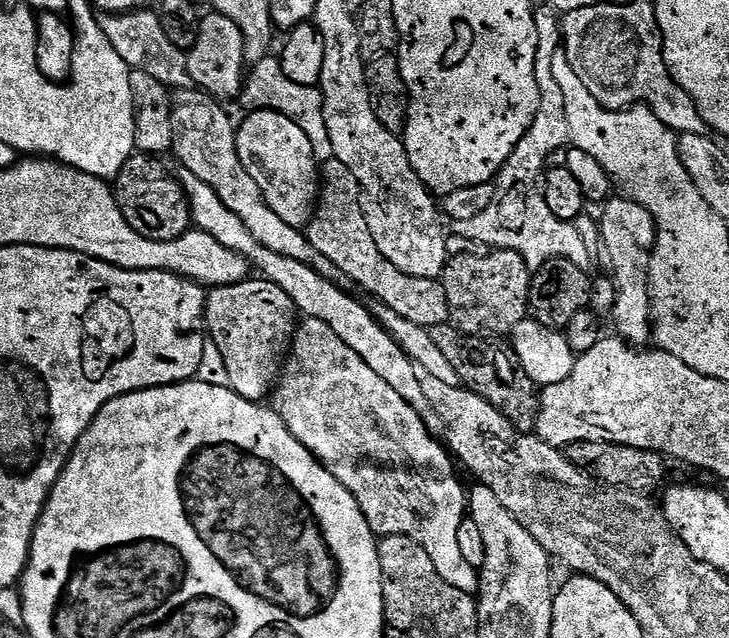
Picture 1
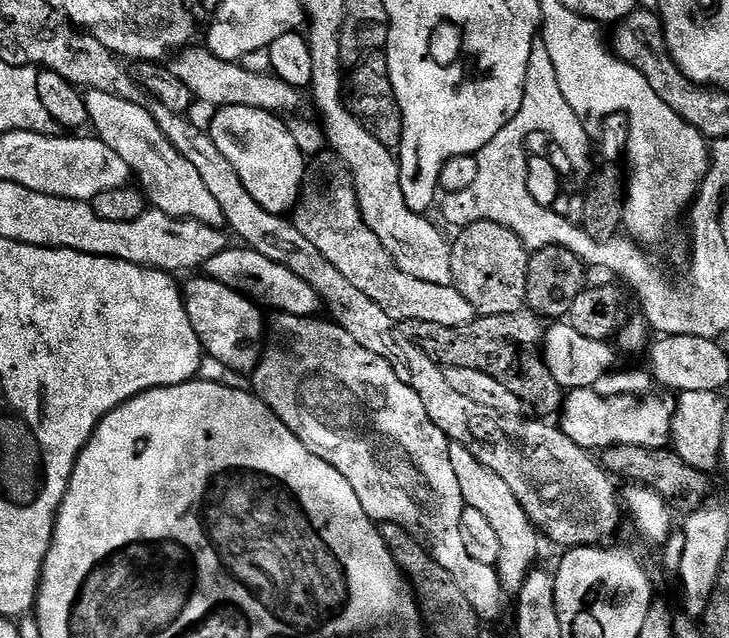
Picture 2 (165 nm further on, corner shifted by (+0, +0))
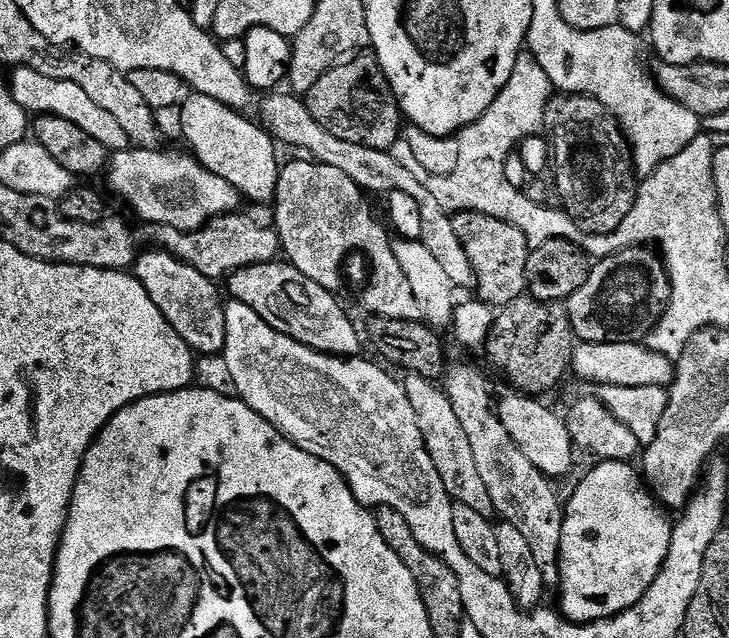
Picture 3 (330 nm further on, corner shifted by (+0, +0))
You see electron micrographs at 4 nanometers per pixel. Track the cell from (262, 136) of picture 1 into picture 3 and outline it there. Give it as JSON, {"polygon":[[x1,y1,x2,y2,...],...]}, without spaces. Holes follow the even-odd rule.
{"polygon":[[199,94,189,95,188,101,179,109,178,115,180,124,184,127,184,136,196,151,193,152,195,159,205,166,220,166,216,164,222,163,224,156,231,154,231,144,238,143,240,135,244,132,244,172,225,171,223,175,226,182,230,182,230,186,234,186,245,201,257,200,258,203,264,204,267,200,269,203,273,199,280,181,282,160,276,157,278,144,267,127,261,126,255,119,244,124,243,118,240,117,243,115,237,114,214,98]]}

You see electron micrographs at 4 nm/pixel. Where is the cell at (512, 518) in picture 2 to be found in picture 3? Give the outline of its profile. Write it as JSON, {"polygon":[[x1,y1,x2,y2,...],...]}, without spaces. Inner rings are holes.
{"polygon":[[409,375,407,379,403,381,404,389,410,398,410,406,414,406,420,417,420,429,424,432,430,458,434,458,434,466,438,466,438,474,446,490,461,504,483,505,488,491,482,482,482,474,478,474,474,450,470,450,470,438,466,438,466,430,462,430,458,414,454,414,454,406,447,391,439,383,427,380,425,376]]}

